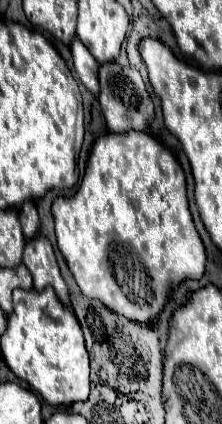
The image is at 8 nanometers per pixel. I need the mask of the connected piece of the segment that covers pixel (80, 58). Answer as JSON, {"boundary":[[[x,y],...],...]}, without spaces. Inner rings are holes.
{"boundary":[[[73,39],[73,43],[71,43],[71,53],[73,53],[73,63],[75,63],[75,71],[77,71],[79,81],[81,81],[93,95],[97,95],[97,93],[99,93],[99,81],[97,81],[99,63],[95,61],[95,57],[89,53],[89,49],[87,49],[79,39]]]}

